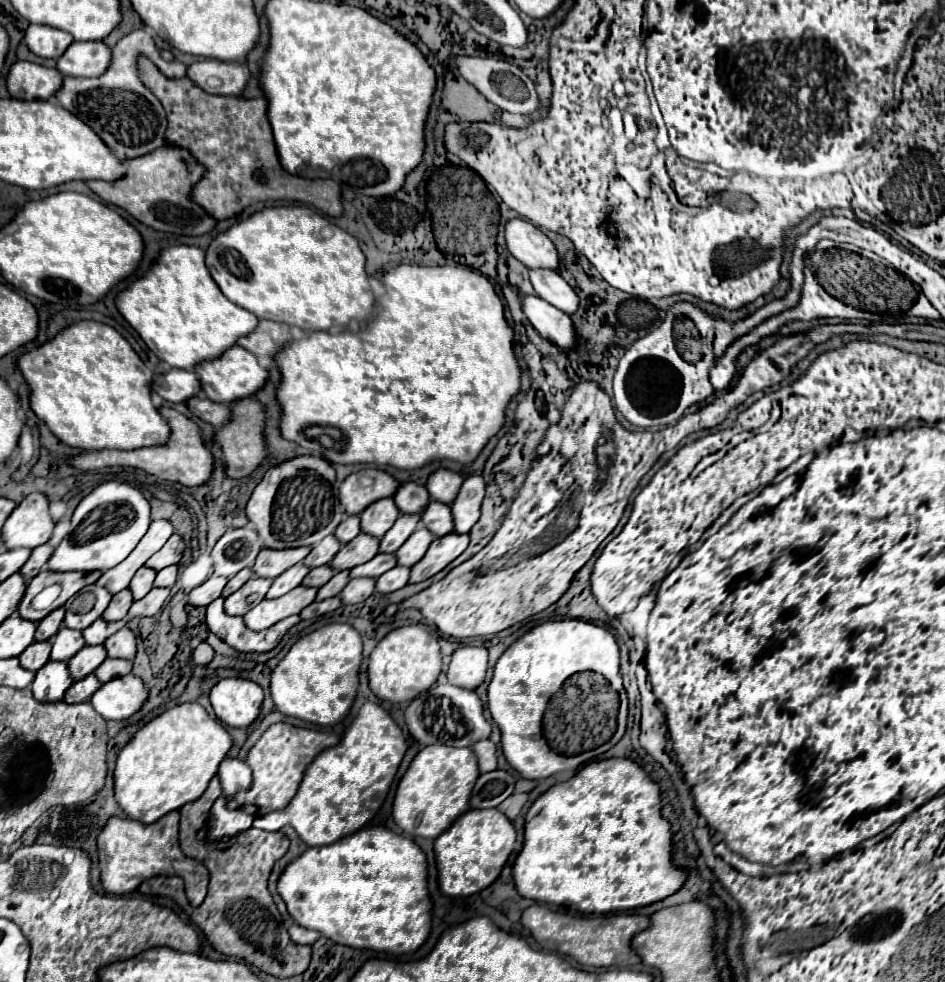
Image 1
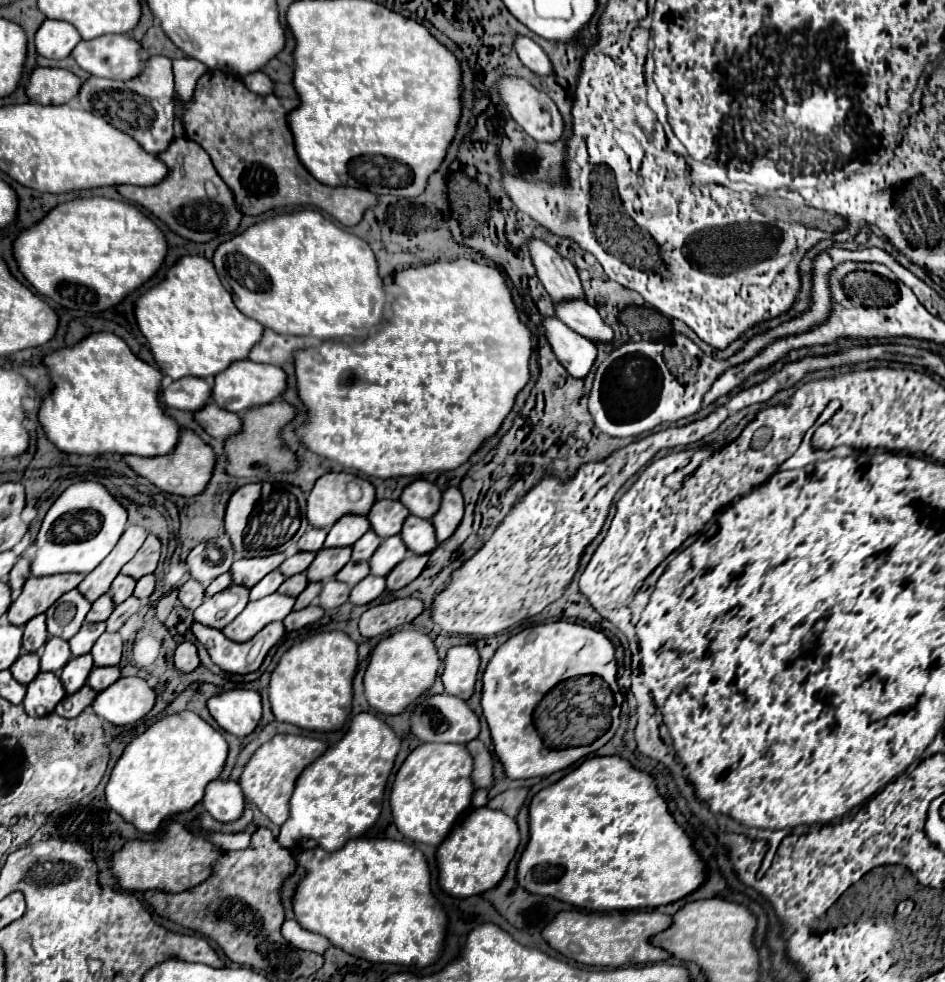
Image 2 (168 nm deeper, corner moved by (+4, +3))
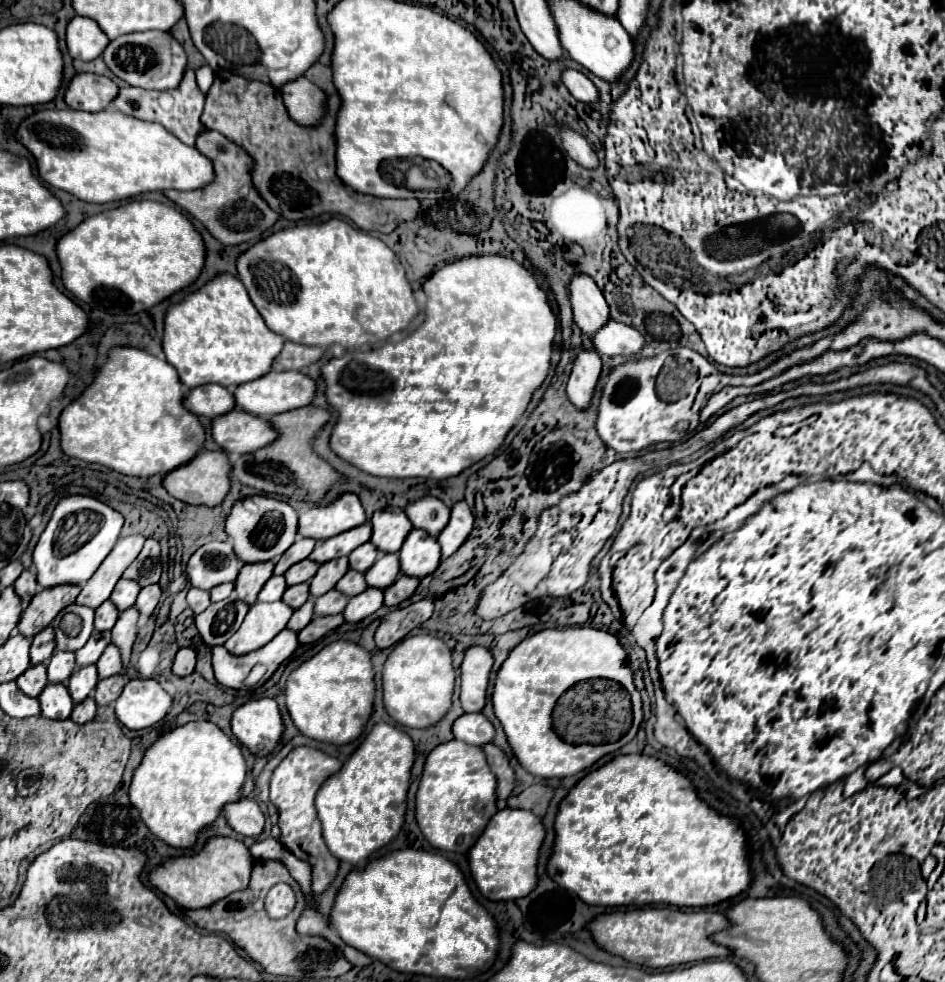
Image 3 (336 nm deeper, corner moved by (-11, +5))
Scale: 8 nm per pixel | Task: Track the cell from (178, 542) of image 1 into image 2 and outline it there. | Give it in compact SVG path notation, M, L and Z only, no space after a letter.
M148 535L144 545L140 547L140 551L136 553L136 557L132 557L124 567L122 567L122 575L130 575L134 579L140 579L144 575L150 575L156 571L160 559L160 541L154 535Z

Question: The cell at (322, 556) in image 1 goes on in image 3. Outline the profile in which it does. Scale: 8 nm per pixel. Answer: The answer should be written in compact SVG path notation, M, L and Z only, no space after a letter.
M303 559L303 561L295 563L295 565L289 567L287 573L285 573L287 585L297 585L297 583L309 581L309 579L317 573L319 567L321 567L321 563L317 563L317 561L313 561L313 559Z

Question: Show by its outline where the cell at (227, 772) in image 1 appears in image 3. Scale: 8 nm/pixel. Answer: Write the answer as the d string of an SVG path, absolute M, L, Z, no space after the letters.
M239 797L231 805L227 803L223 809L223 815L237 833L249 835L249 837L257 837L265 825L265 817L259 809L259 803L249 797Z

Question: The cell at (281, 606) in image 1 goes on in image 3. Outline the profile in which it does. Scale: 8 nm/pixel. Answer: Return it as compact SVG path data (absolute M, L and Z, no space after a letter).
M257 601L249 609L243 625L235 631L235 635L231 635L231 639L225 645L235 655L251 653L269 643L281 629L285 629L291 615L293 609L283 601L273 603Z

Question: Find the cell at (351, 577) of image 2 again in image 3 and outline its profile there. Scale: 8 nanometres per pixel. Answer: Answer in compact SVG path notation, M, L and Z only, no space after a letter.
M349 569L345 573L345 577L335 585L335 589L339 589L341 593L345 593L347 597L355 597L359 593L363 593L367 589L367 581L365 581L365 573Z

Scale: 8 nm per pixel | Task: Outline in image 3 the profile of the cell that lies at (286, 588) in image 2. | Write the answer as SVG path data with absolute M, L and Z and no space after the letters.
M299 583L299 585L287 587L287 591L283 593L283 601L293 609L299 609L307 599L309 599L309 583Z

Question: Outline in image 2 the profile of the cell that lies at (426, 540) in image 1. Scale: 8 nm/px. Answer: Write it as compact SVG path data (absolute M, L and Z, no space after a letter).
M400 535L388 537L380 543L380 547L374 551L372 559L368 559L370 565L370 575L380 575L386 577L406 555L406 547L400 541Z

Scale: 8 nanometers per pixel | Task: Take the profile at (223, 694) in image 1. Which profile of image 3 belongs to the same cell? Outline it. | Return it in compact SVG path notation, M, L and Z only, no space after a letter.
M249 699L231 715L235 737L253 755L269 755L281 739L283 721L275 699Z

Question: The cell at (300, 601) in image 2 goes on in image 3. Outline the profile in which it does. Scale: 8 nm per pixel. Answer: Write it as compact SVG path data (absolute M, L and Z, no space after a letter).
M309 599L305 605L301 605L301 607L293 613L293 617L289 619L287 627L289 627L289 629L303 629L303 627L313 619L313 605L315 605L315 599Z

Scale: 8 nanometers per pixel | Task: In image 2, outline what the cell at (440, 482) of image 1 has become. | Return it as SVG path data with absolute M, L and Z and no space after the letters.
M414 481L402 491L400 503L408 509L410 515L416 515L420 519L432 519L440 507L440 497L442 493L434 483Z

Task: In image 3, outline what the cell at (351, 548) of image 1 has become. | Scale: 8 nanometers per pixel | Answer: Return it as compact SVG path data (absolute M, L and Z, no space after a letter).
M339 557L323 563L309 583L311 597L319 597L327 593L331 587L335 587L335 583L343 577L343 573L347 573L347 569L349 569L349 557Z

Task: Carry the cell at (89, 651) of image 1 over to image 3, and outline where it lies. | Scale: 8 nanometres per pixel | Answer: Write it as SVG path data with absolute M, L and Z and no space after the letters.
M87 665L81 669L75 669L71 675L71 683L69 683L69 691L75 703L83 701L85 697L89 697L93 693L93 689L97 687L97 667L95 665Z

